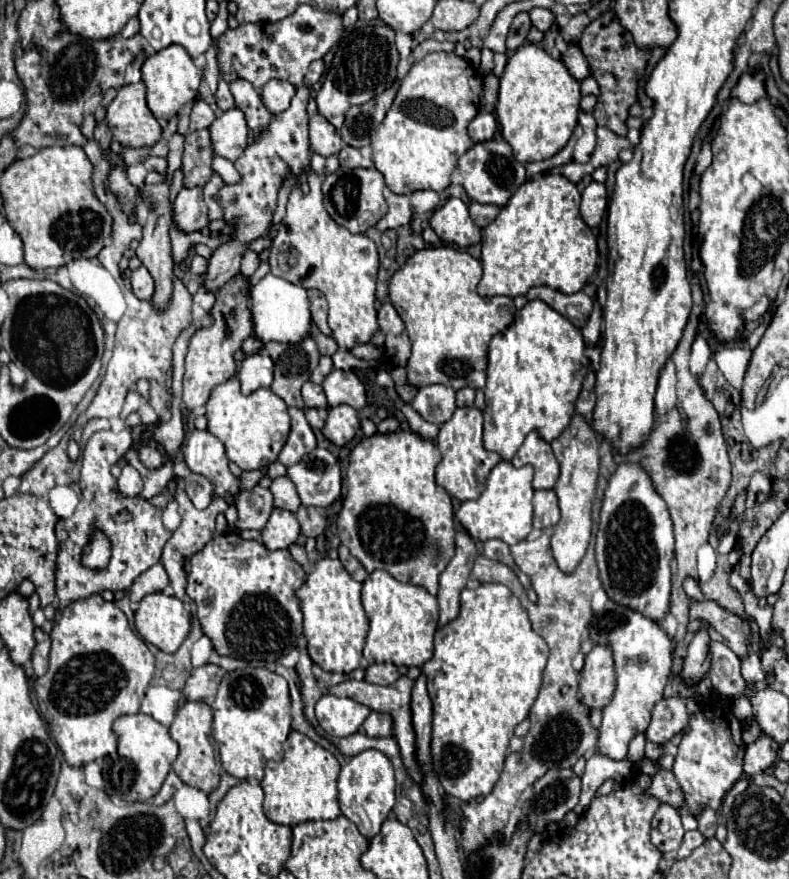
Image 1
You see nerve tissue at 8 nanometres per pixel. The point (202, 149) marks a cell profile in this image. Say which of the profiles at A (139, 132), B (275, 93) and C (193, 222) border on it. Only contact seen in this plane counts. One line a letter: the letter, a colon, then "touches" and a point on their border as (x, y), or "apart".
A: apart
B: apart
C: touches (192, 185)

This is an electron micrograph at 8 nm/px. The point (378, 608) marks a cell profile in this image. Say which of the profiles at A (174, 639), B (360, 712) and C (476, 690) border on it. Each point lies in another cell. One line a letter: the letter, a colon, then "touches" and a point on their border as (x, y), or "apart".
A: apart
B: apart
C: touches (432, 647)

